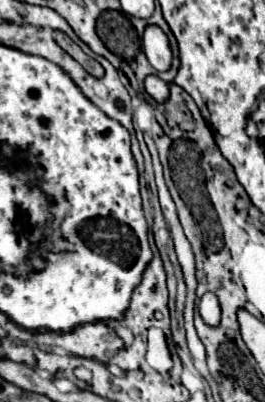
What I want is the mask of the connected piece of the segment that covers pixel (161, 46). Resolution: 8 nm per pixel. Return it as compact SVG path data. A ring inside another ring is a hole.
M149 25L145 29L141 41L143 41L143 51L145 51L149 63L157 71L167 71L171 67L171 59L173 59L167 35L157 25Z

